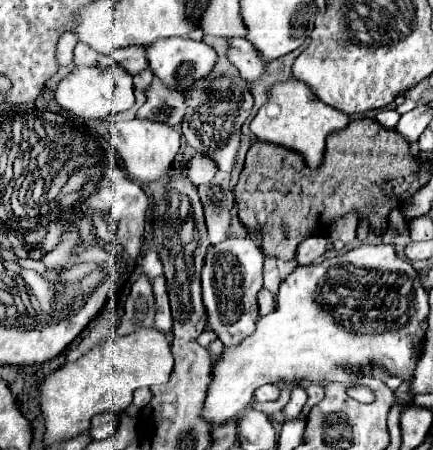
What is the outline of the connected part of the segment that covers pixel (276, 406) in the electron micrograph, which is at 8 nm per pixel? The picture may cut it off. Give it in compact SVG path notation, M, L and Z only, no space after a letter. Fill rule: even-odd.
M285 383L283 391L281 391L281 397L279 397L277 401L269 401L269 403L257 405L255 409L257 409L257 411L263 411L263 413L267 413L267 415L275 415L275 413L281 413L281 411L285 409L285 405L289 403L289 399L291 399L291 391L293 391L293 389L297 389L297 387L299 387L297 383Z

